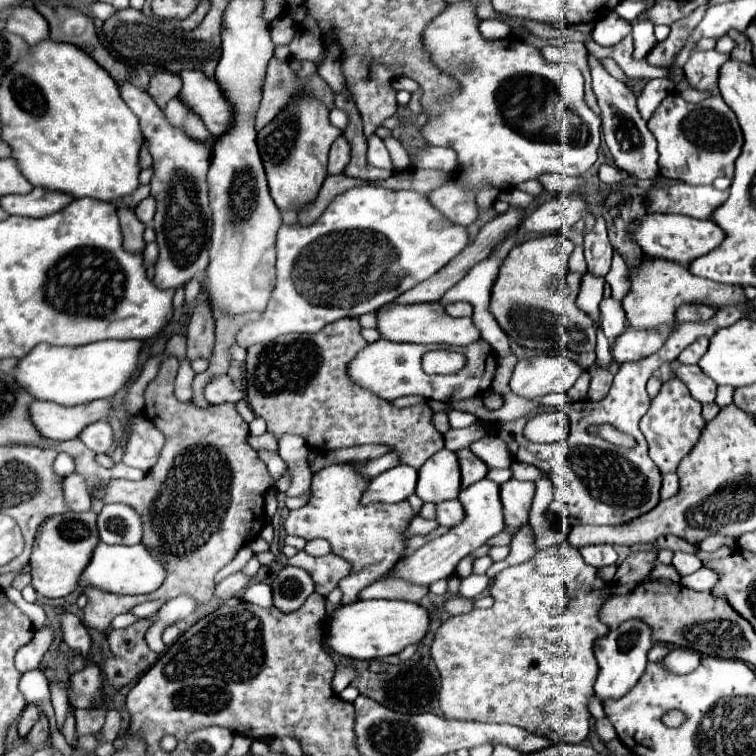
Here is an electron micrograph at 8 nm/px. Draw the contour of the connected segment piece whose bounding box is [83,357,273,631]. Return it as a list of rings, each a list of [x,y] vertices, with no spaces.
[[[165,357],[159,365],[157,377],[147,385],[143,395],[143,415],[167,437],[157,463],[141,481],[109,481],[103,489],[105,495],[101,497],[103,503],[127,503],[141,515],[141,543],[159,563],[165,565],[167,579],[159,591],[135,597],[83,589],[89,597],[89,603],[83,609],[85,621],[99,631],[109,631],[109,623],[115,615],[127,613],[143,601],[169,599],[169,583],[173,583],[173,597],[189,593],[199,603],[209,601],[215,589],[215,573],[223,569],[243,545],[259,537],[267,523],[263,499],[265,491],[273,485],[273,479],[267,465],[247,441],[247,423],[239,417],[235,405],[231,403],[201,409],[193,403],[179,401],[173,395],[177,367],[179,361],[175,357]]]

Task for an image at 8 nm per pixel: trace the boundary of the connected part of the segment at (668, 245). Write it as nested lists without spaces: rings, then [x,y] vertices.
[[[645,213],[643,217],[633,219],[627,225],[627,235],[641,247],[645,255],[661,255],[663,259],[673,259],[681,265],[689,265],[693,259],[709,253],[723,239],[723,231],[713,221],[699,221],[687,215],[669,213]]]

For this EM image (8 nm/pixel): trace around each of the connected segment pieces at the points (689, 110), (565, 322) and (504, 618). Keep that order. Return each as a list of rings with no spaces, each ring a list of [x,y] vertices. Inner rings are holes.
[[[669,93],[649,119],[649,131],[659,143],[659,173],[689,185],[713,183],[717,177],[733,179],[733,163],[743,147],[743,131],[737,117],[721,97],[687,103],[679,93]]]
[[[547,235],[513,247],[509,257],[503,261],[499,277],[495,279],[491,289],[489,313],[497,319],[507,337],[517,341],[521,347],[543,353],[559,353],[559,349],[567,349],[573,353],[595,351],[595,321],[575,303],[583,275],[571,273],[567,269],[571,251],[573,243],[567,237]],[[547,275],[563,275],[565,285],[571,289],[569,295],[547,289]]]
[[[565,539],[559,545],[537,551],[533,559],[501,571],[493,579],[489,591],[495,595],[493,607],[449,617],[435,631],[431,655],[441,673],[439,703],[445,717],[509,723],[555,743],[581,743],[589,733],[591,719],[585,703],[593,693],[597,677],[593,645],[609,631],[599,623],[597,611],[601,603],[613,595],[615,583],[609,585],[601,581],[595,567],[585,567],[579,549],[569,547]]]

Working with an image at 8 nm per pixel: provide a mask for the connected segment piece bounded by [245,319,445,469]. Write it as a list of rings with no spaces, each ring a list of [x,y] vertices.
[[[339,319],[335,323],[325,325],[319,333],[295,333],[281,335],[271,343],[257,343],[247,349],[245,357],[245,399],[253,413],[267,421],[267,431],[275,435],[275,439],[283,435],[299,435],[307,441],[307,445],[319,453],[331,453],[345,447],[355,445],[387,445],[399,457],[403,465],[411,465],[419,469],[433,453],[443,449],[443,435],[433,427],[433,411],[427,403],[399,409],[377,395],[369,395],[369,391],[361,391],[347,377],[347,363],[367,345],[361,337],[361,325],[357,319]]]

